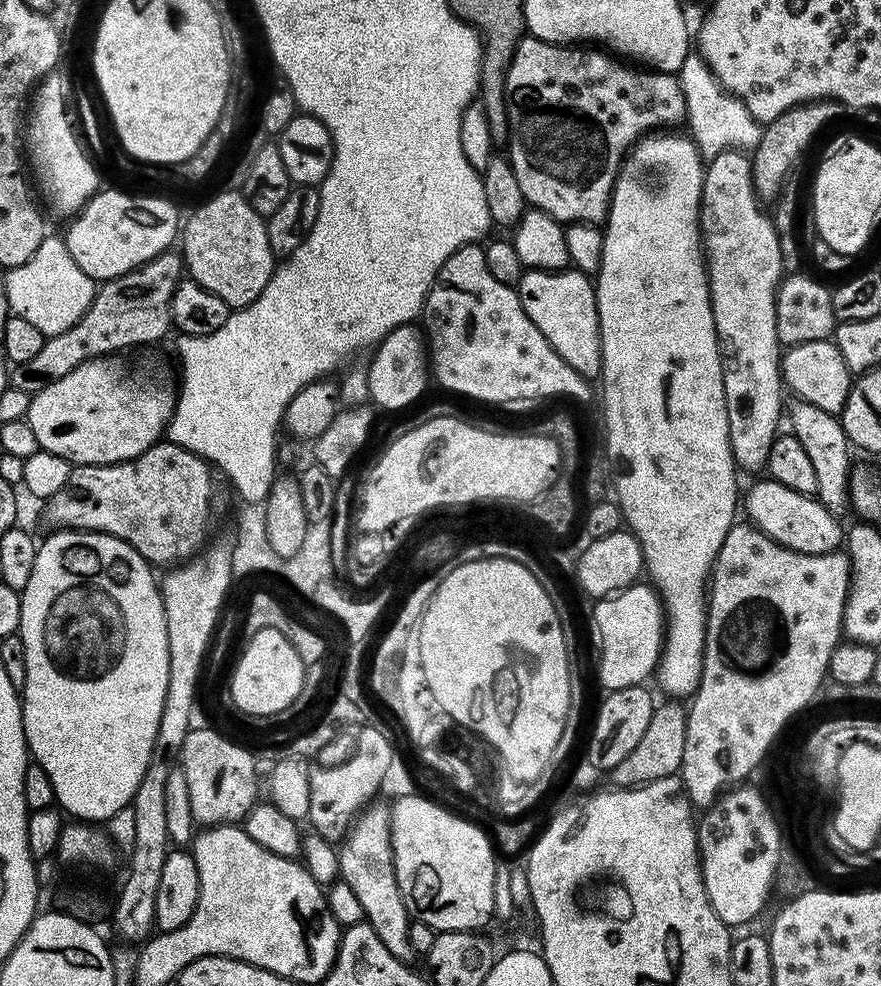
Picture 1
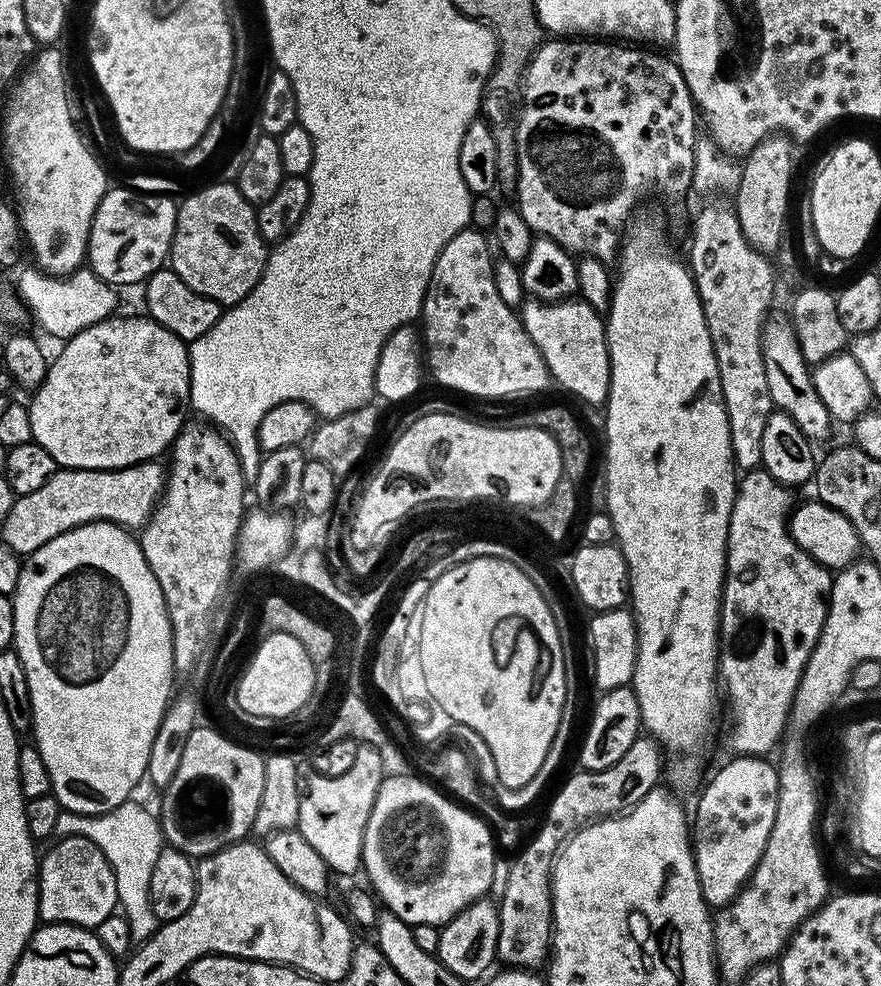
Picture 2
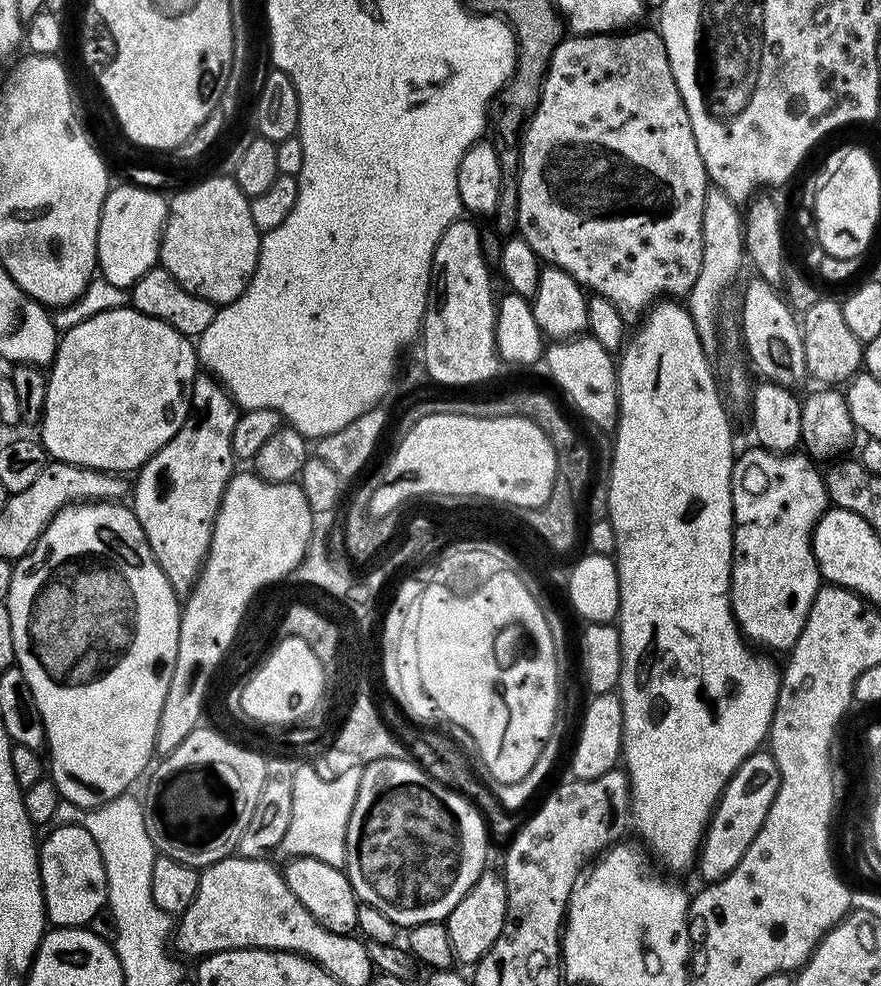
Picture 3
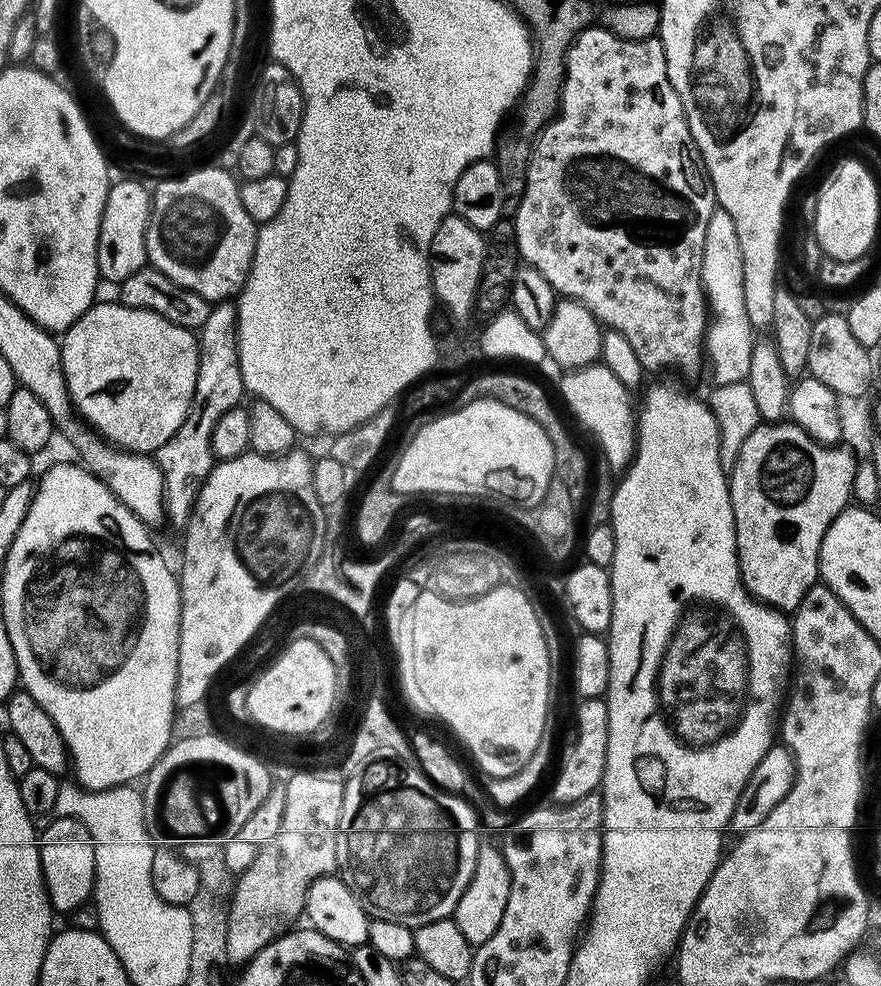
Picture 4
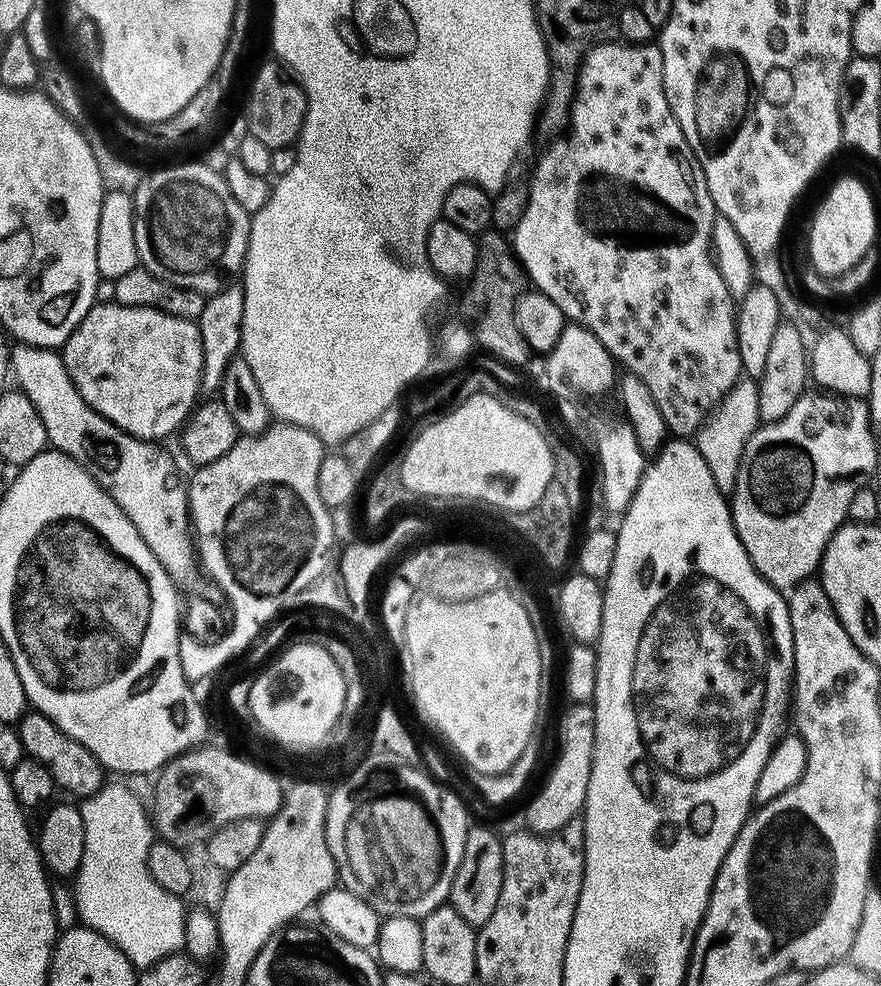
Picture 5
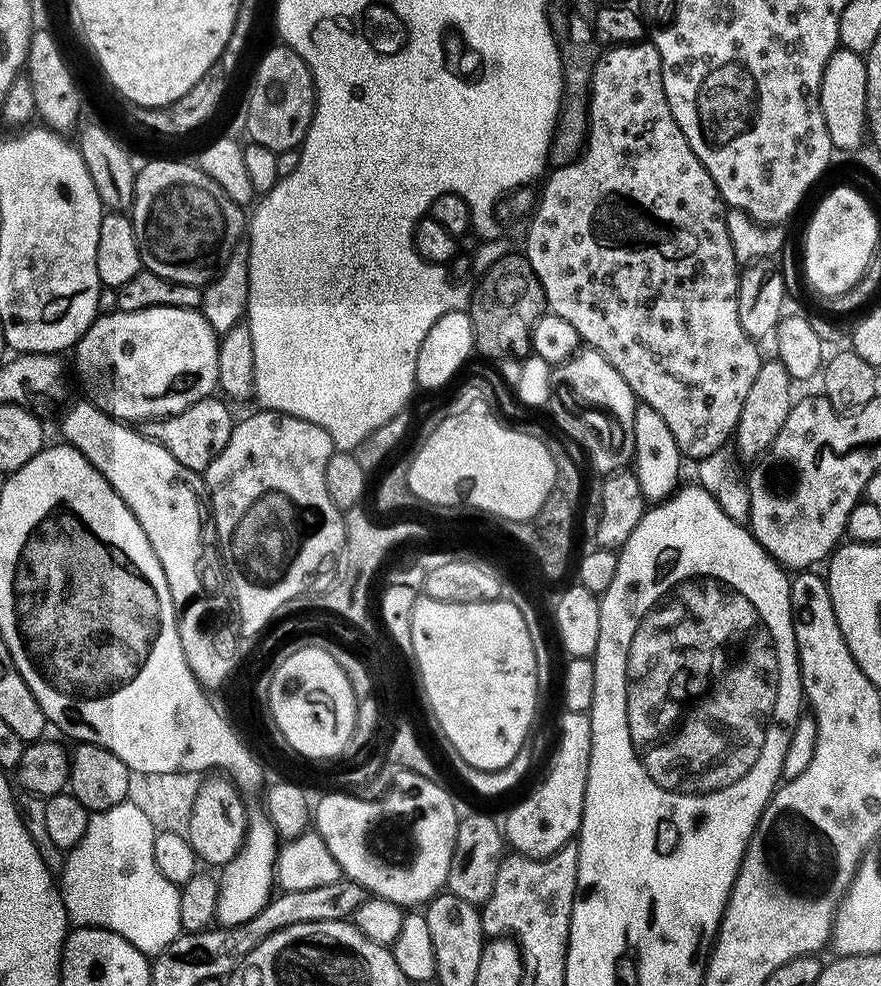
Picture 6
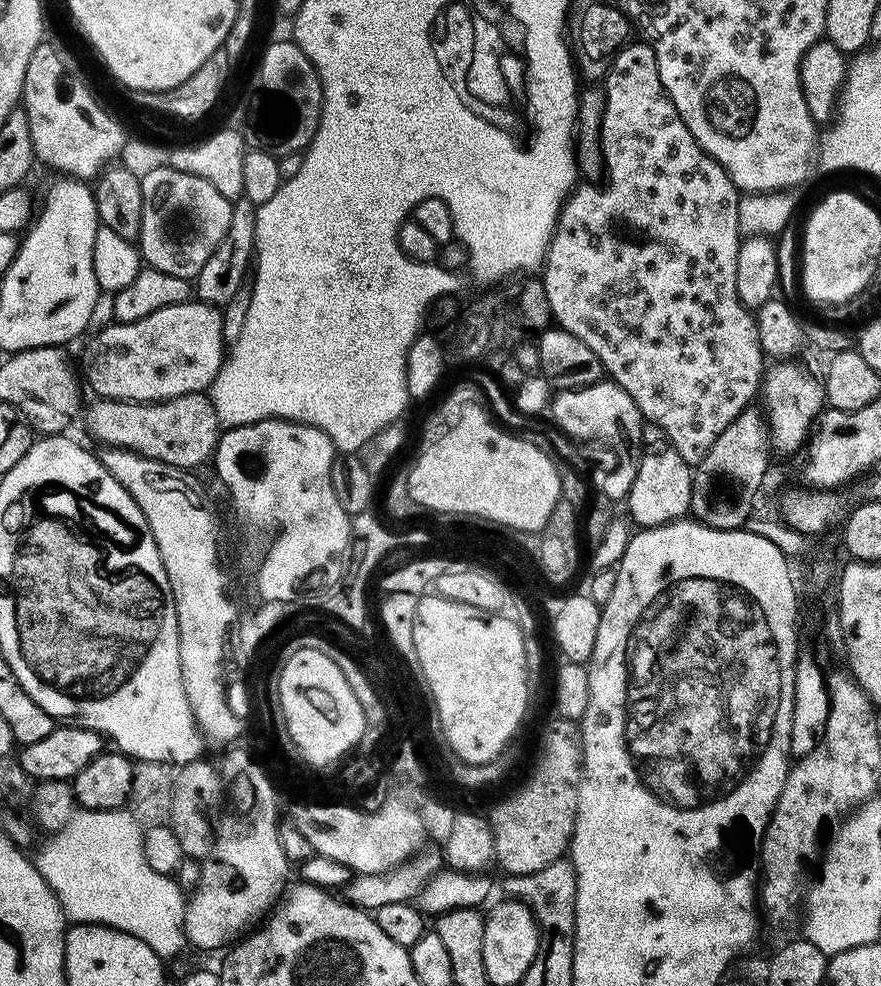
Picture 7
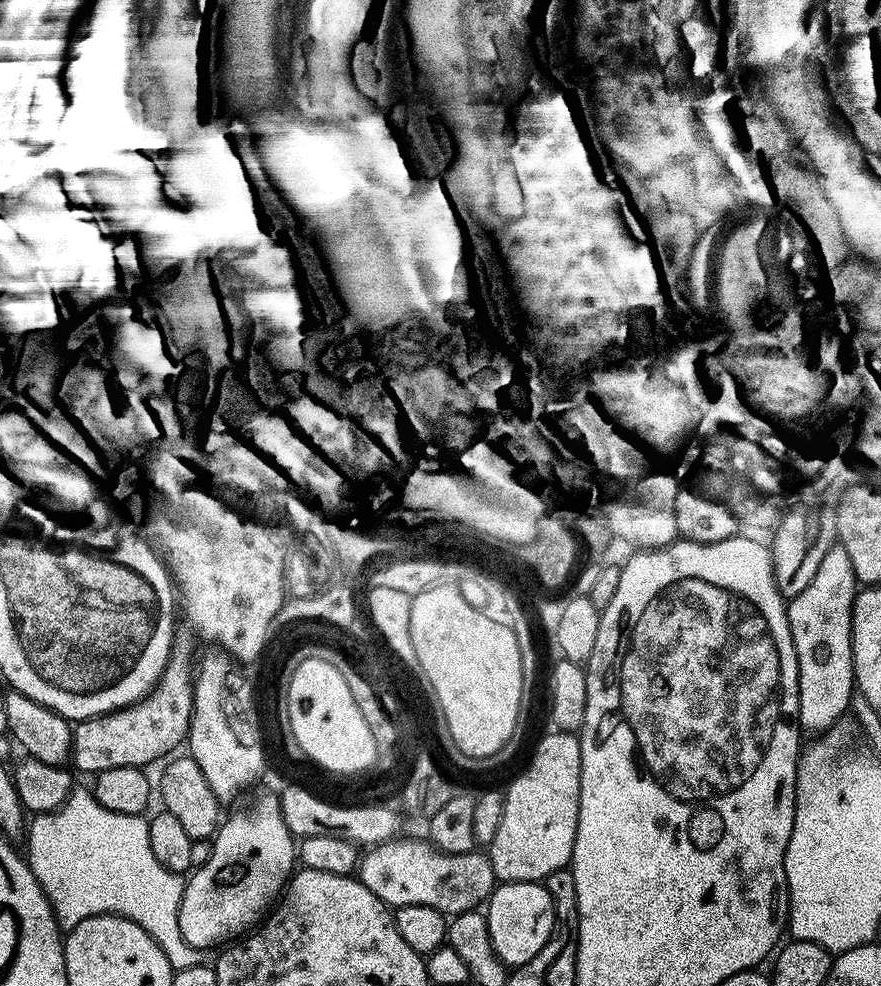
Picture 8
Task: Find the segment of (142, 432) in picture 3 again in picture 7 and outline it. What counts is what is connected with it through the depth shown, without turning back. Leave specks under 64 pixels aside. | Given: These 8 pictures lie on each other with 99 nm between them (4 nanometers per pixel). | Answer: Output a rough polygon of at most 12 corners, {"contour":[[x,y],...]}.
{"contour":[[185,302],[113,322],[88,344],[106,400],[211,389],[221,313]]}

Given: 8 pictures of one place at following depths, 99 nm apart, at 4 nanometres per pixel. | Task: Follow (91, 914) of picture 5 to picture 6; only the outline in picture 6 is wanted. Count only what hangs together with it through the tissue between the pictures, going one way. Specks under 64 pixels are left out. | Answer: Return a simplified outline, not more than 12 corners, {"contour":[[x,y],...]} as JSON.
{"contour":[[97,812],[58,887],[73,925],[149,958],[182,932],[146,815]]}

